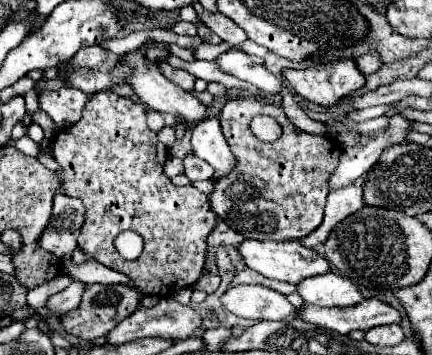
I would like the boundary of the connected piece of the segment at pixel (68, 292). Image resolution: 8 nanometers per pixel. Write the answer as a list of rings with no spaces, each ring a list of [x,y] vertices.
[[[73,281],[65,291],[53,295],[47,303],[47,309],[55,311],[55,313],[67,313],[67,311],[73,311],[79,307],[81,303],[81,297],[85,293],[85,283],[79,283],[79,281]]]

